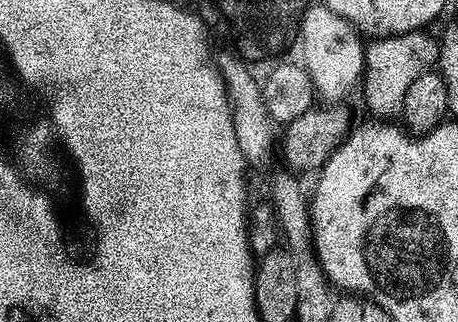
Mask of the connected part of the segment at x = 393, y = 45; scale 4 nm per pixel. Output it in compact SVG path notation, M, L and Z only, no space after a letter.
M414 30L396 37L373 39L366 46L366 69L363 71L364 100L373 117L390 120L401 115L404 96L417 76L429 73L441 59L439 41L426 30Z

